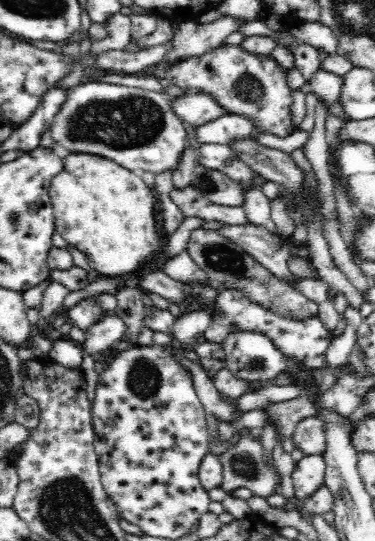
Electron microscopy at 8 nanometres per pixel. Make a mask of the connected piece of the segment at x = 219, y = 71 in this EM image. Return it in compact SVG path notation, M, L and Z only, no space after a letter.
M241 45L219 46L210 52L196 57L186 57L180 61L170 64L165 78L170 85L180 87L183 91L200 91L211 95L221 105L228 114L241 115L247 117L256 127L256 134L272 133L278 137L286 137L294 133L292 126L292 90L286 82L287 69L278 65L278 62L265 54L254 54L242 49Z

